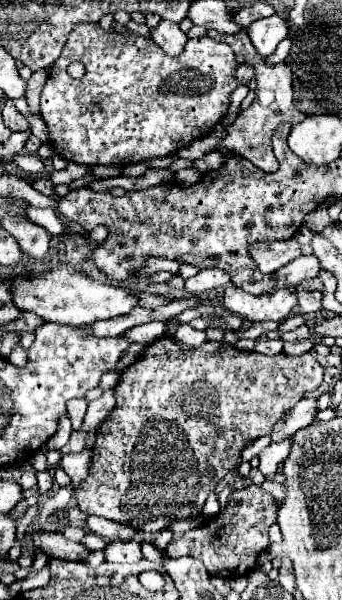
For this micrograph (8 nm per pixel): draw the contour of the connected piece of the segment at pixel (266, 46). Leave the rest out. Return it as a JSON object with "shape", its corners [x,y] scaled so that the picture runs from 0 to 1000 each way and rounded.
{"shape":[[[778,28],[754,32],[725,45],[725,62],[749,82],[749,88],[778,98],[807,85],[807,75],[842,58],[836,35],[825,28]]]}

